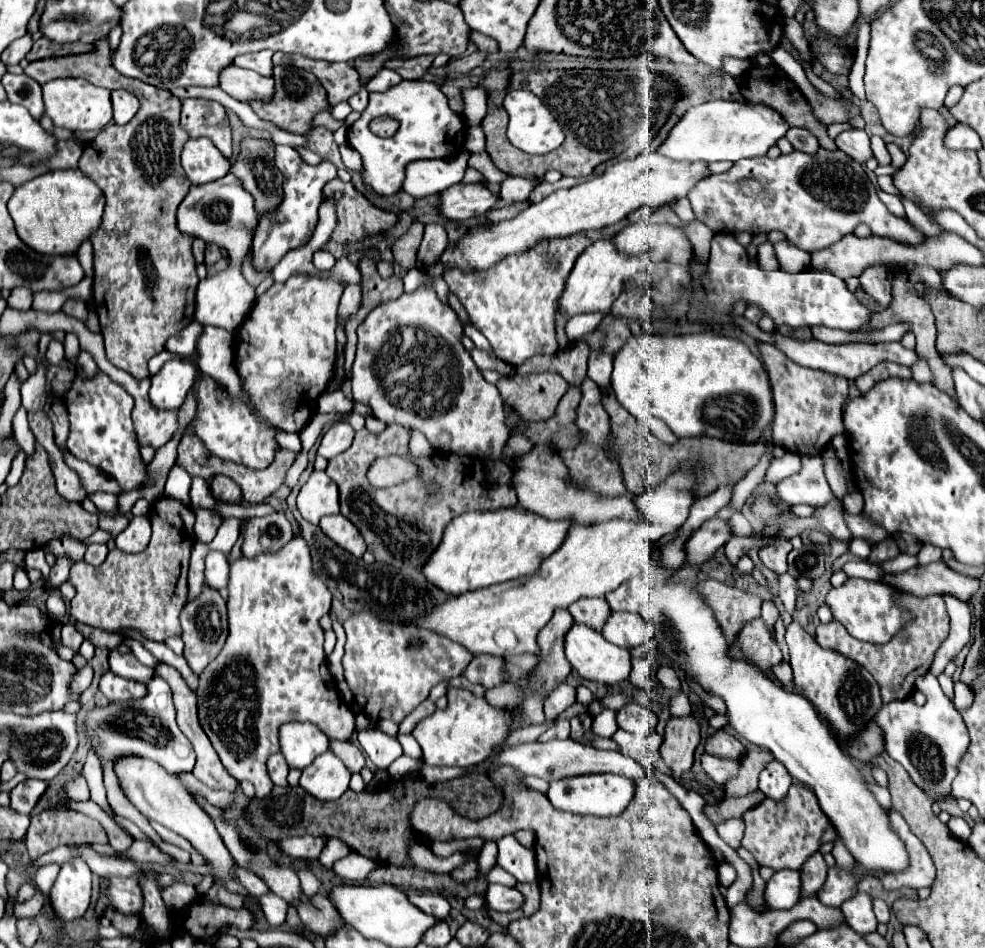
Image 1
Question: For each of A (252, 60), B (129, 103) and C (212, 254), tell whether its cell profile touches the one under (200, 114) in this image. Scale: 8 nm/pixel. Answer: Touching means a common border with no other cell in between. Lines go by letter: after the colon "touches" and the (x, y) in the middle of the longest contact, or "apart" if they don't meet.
A: apart
B: apart
C: apart

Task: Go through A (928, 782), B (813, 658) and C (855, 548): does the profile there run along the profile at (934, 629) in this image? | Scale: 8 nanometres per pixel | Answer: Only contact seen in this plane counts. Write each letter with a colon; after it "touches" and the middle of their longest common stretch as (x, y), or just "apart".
A: touches (897, 699)
B: touches (854, 661)
C: apart

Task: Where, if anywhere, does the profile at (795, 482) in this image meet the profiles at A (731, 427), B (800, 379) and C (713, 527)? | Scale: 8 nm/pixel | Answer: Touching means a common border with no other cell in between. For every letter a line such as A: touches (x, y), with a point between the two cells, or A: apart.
A: apart
B: touches (810, 454)
C: apart

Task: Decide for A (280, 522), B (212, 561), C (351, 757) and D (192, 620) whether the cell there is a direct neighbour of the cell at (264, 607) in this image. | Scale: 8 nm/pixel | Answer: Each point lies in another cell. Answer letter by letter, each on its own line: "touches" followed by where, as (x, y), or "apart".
A: touches (268, 551)
B: touches (229, 575)
C: touches (339, 739)
D: touches (224, 642)

